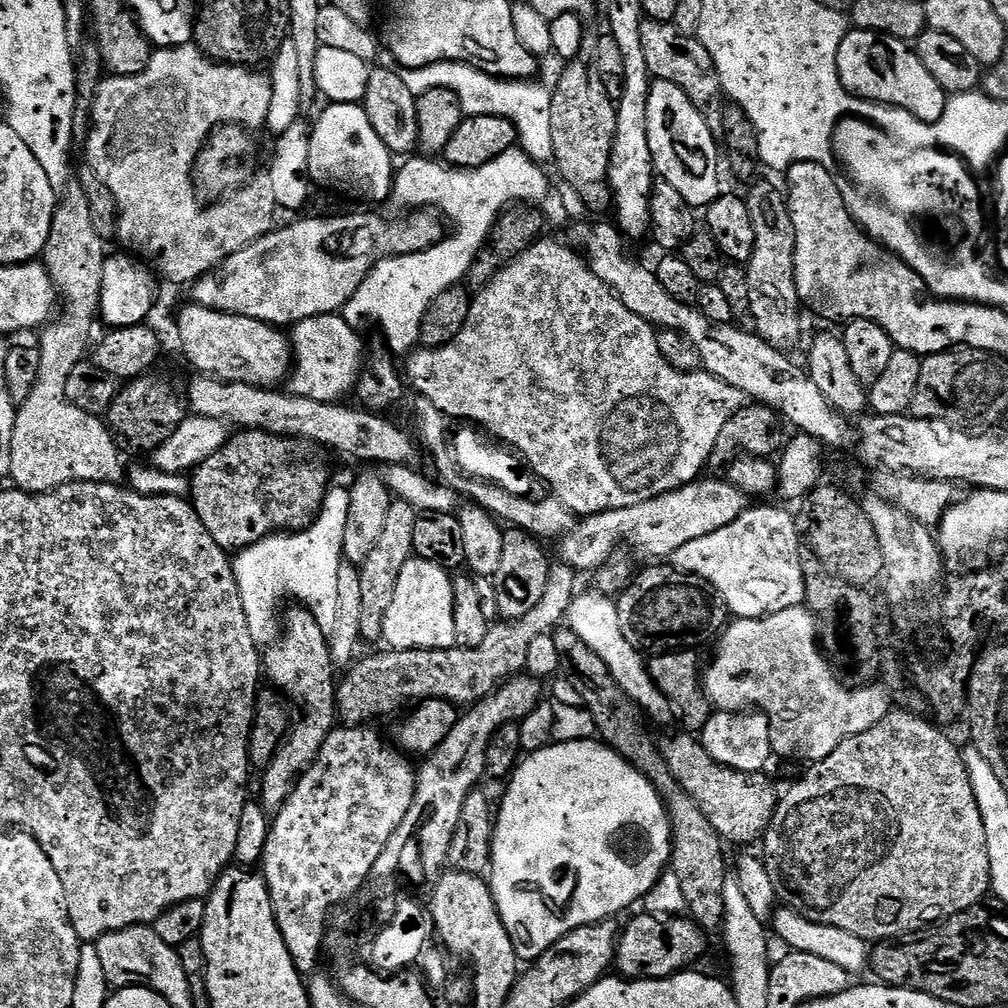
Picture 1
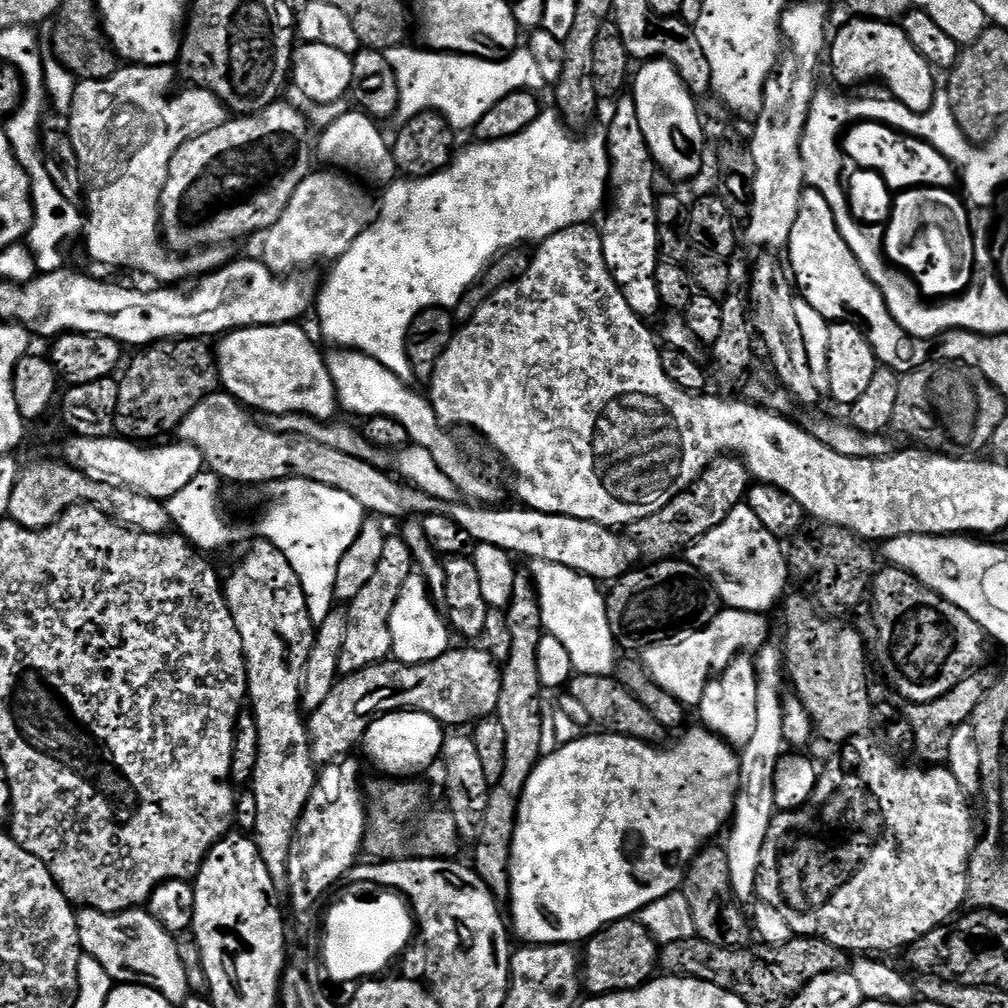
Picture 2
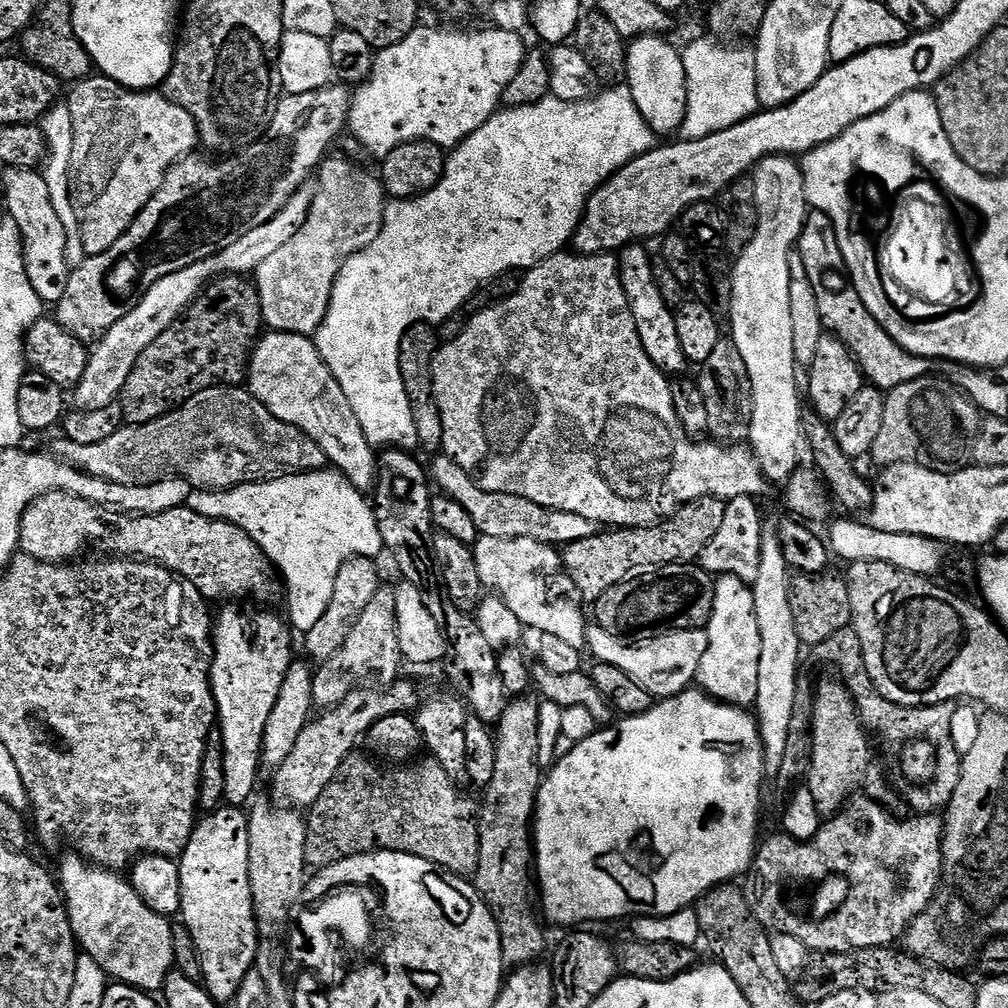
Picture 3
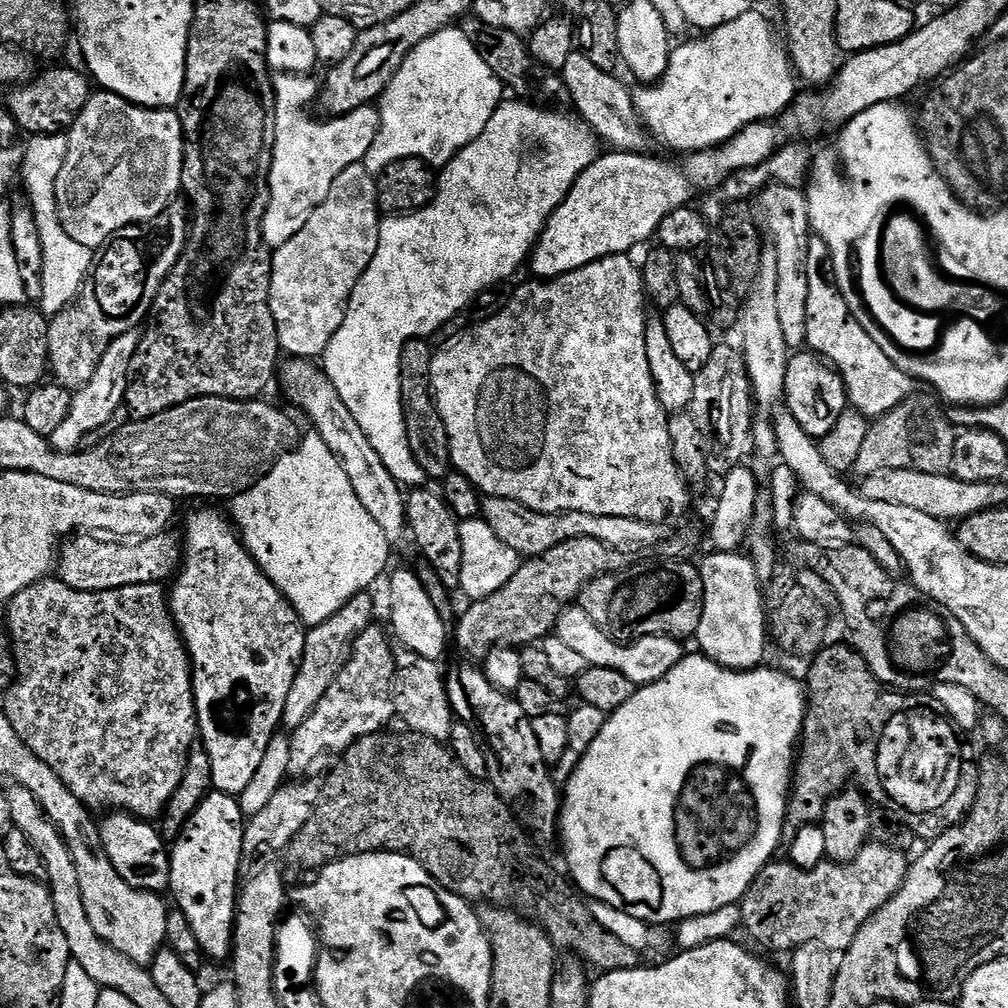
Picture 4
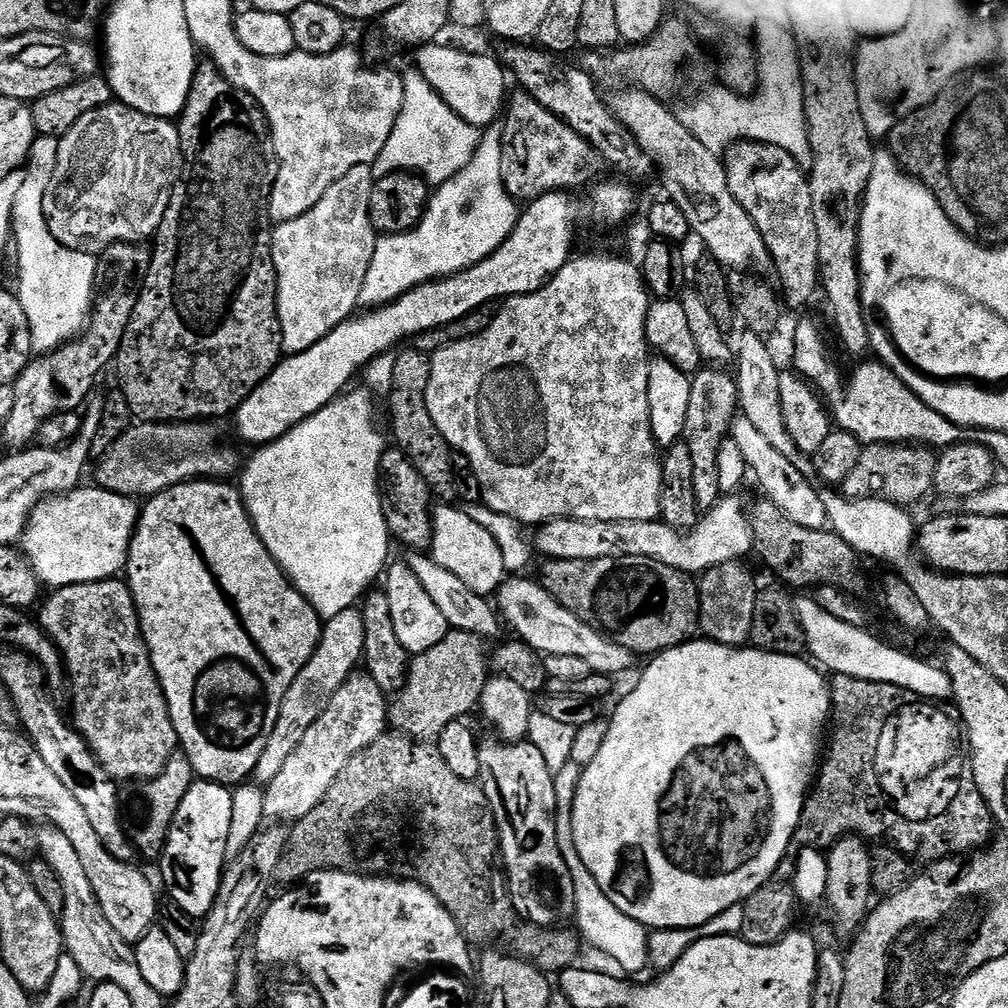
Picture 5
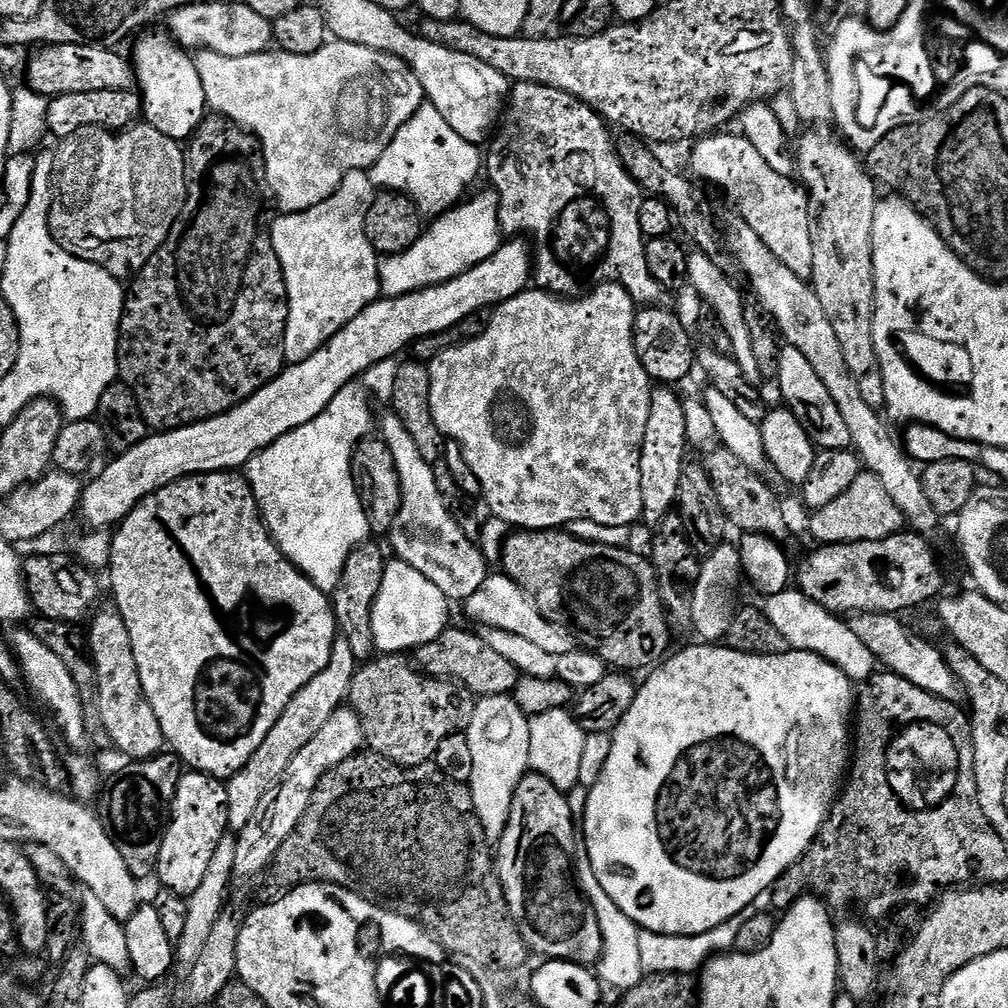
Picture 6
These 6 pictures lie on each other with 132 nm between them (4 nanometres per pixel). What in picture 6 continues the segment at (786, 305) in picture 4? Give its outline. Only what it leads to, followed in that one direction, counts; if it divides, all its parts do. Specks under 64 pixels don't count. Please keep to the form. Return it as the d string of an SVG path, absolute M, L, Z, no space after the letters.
M709 134L695 141L696 149L692 152L693 170L706 183L717 184L718 187L724 188L729 202L736 204L735 211L748 223L750 230L754 230L754 234L758 234L758 238L762 238L762 242L770 246L778 262L790 266L790 270L794 270L798 278L811 281L814 270L814 242L812 241L814 216L810 211L810 197L807 191L792 176L778 174L778 170L774 170L774 166L770 166L770 162L766 162L766 158L762 158L762 154L758 154L758 150L754 150L754 146L750 146L750 142L742 134L724 135Z

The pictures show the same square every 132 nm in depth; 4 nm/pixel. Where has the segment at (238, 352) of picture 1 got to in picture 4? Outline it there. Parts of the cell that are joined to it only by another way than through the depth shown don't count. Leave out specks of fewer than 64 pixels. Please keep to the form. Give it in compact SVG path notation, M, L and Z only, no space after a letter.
M288 358L279 369L278 384L279 380L285 394L308 415L309 422L316 427L313 428L315 435L320 436L342 462L342 470L346 470L346 478L350 478L350 486L354 486L354 494L358 494L358 500L362 506L366 506L366 514L370 514L370 518L382 526L382 534L386 534L393 549L402 547L404 539L407 541L410 536L408 515L404 509L405 489L386 470L385 463L378 458L377 451L347 410L338 390L334 390L323 367L308 358Z

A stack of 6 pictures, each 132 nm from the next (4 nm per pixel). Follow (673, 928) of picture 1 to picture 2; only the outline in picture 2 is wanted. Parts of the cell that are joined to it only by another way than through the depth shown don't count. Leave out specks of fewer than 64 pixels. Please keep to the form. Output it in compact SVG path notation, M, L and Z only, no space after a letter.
M639 919L615 920L583 945L583 987L587 991L589 988L592 996L605 996L611 992L629 992L641 988L653 979L655 972L652 971L657 971L660 949L661 945L657 944L650 930L640 924Z

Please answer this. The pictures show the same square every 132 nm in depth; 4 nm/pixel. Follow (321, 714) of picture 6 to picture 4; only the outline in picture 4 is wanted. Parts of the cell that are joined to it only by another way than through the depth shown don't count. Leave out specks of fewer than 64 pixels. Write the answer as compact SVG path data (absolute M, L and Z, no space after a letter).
M365 590L350 598L338 614L326 618L326 622L313 624L307 629L304 637L304 653L300 659L300 665L294 678L294 686L290 686L290 694L286 698L284 707L284 719L282 721L285 729L291 730L302 726L308 715L322 702L326 690L330 690L330 682L338 678L338 674L346 666L346 662L352 653L354 642L362 630L366 630L374 623L372 616L376 612L376 604L372 601L371 591Z

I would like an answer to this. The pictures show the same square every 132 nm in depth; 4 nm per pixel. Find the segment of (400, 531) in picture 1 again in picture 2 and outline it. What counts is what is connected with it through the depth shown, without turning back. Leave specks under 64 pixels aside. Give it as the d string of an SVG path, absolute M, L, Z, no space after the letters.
M403 535L388 536L382 559L378 562L374 575L366 587L347 605L346 642L342 644L340 655L340 676L346 677L362 670L366 666L381 664L392 656L392 639L390 638L390 614L394 614L394 602L398 602L398 594L402 594L402 586L406 586L406 578L414 575L414 565L410 548L406 546Z

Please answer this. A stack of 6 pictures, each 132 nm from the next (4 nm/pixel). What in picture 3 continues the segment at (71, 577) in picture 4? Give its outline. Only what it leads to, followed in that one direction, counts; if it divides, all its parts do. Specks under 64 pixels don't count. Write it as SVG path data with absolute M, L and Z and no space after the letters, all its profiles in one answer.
M47 492L30 505L26 514L22 514L19 551L25 556L45 560L47 564L63 564L75 561L87 544L97 544L108 551L105 553L115 554L120 558L139 558L169 568L192 583L212 602L224 599L228 599L224 600L228 602L244 602L240 600L246 599L247 596L252 600L272 600L276 596L278 573L258 546L258 542L254 542L254 538L250 538L246 530L225 520L206 518L187 506L149 516L117 514L107 506L91 504L86 498L76 496L72 492Z

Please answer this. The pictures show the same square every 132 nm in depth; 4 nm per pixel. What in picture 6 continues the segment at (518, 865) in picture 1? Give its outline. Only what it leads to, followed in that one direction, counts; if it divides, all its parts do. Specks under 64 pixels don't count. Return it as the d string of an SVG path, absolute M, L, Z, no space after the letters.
M696 642L693 648L684 648L680 653L669 655L659 666L653 667L647 673L648 681L641 683L636 689L636 697L633 705L626 712L615 731L612 732L612 745L610 746L610 758L606 758L606 770L602 770L602 778L594 782L594 786L588 789L588 801L586 802L585 818L582 825L582 833L585 836L586 850L589 851L590 864L594 874L597 875L606 894L617 903L617 906L628 915L636 925L646 932L661 932L667 936L697 936L703 932L714 930L722 926L730 918L734 918L739 912L745 912L753 907L760 895L767 893L773 882L786 871L794 862L798 862L806 854L806 850L814 842L816 835L820 833L820 827L824 819L828 817L833 803L841 791L846 780L846 773L850 768L850 749L854 744L854 681L848 677L838 666L834 666L829 660L815 656L813 652L797 652L789 650L777 656L755 656L739 652L727 646L717 646L712 642Z

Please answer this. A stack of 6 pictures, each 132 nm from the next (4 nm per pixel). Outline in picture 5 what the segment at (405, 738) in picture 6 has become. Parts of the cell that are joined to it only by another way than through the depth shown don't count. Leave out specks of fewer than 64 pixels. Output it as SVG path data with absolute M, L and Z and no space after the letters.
M450 630L442 642L438 642L438 646L430 646L430 650L415 653L408 665L408 678L391 705L391 723L397 724L400 727L397 729L413 740L432 742L442 734L442 730L446 730L446 726L450 726L450 722L464 720L467 712L475 713L482 698L484 684L490 679L490 652L489 649L484 649L484 644L485 637Z

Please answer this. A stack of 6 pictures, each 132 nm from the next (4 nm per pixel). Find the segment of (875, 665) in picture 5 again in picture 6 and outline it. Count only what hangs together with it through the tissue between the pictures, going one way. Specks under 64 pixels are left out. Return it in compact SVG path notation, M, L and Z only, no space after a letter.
M789 590L782 594L774 594L767 597L763 603L763 612L768 615L770 622L774 622L774 626L778 629L778 634L782 634L782 638L786 638L789 649L797 652L813 652L815 656L829 660L831 664L843 670L854 682L863 682L873 675L874 661L870 650L866 650L866 646L854 635L854 630L850 630L847 623L839 615L827 612L822 606L818 606L818 602L806 598L799 590Z

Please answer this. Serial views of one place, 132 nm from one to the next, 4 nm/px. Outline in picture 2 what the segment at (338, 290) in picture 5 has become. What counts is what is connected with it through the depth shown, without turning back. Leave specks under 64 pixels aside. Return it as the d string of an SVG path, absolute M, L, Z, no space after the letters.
M339 170L323 171L308 173L298 190L294 190L294 198L290 198L286 210L282 210L278 222L263 233L262 259L270 271L292 274L297 270L308 270L311 264L335 262L348 253L350 246L354 246L356 239L376 220L377 201L372 201L367 192L369 189L363 183Z

